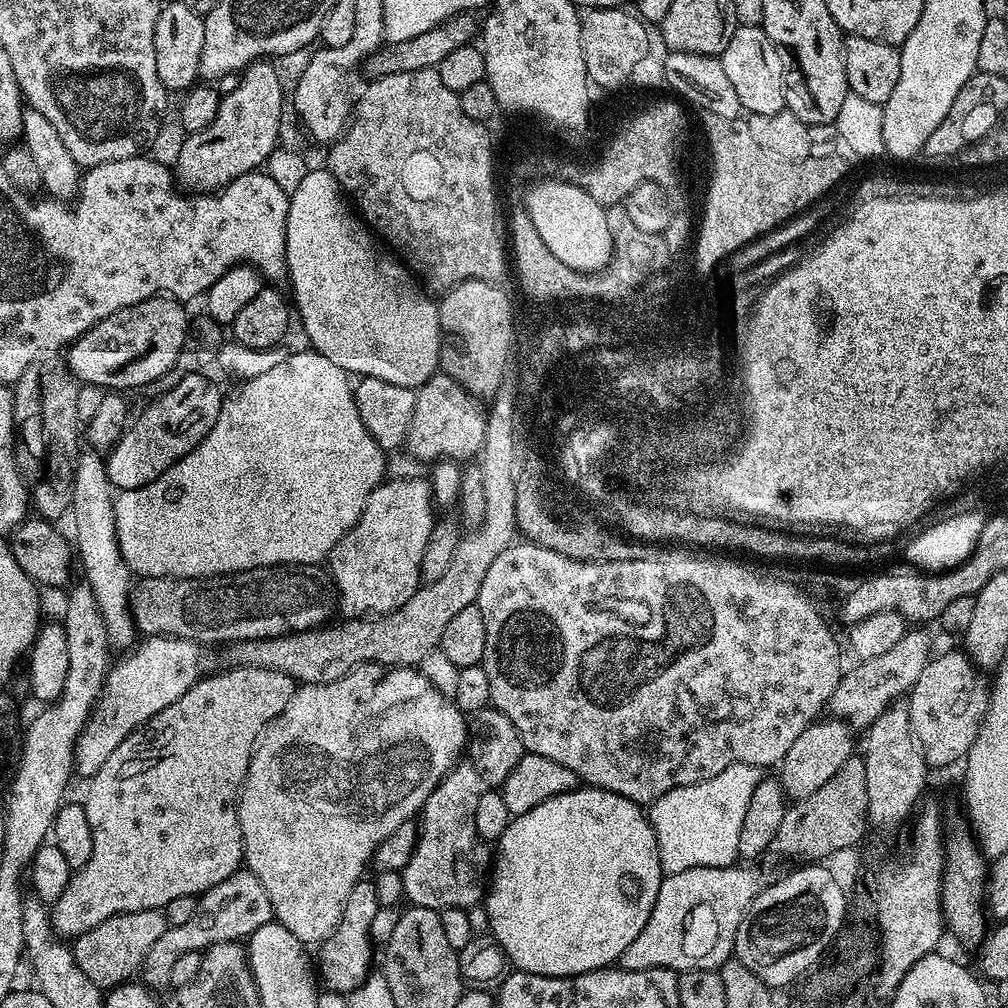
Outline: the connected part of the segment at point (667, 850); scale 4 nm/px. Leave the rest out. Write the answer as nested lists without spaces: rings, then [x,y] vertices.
[[[739,764],[726,766],[722,774],[714,774],[714,778],[706,778],[706,782],[678,786],[662,794],[662,798],[650,805],[646,815],[652,821],[660,851],[660,867],[665,873],[681,872],[698,866],[730,868],[737,863],[738,830],[742,830],[742,818],[746,818],[746,806],[750,806],[750,794],[754,794],[757,782],[757,777],[751,774],[751,771],[742,770]]]

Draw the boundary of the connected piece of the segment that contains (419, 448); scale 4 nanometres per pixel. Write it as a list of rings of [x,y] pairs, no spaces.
[[[443,374],[431,376],[425,384],[415,389],[415,393],[414,414],[410,418],[410,426],[404,439],[409,454],[416,460],[428,460],[427,462],[439,462],[445,459],[453,462],[471,461],[475,457],[472,455],[475,452],[477,455],[484,447],[484,431],[487,424],[485,409],[483,407],[480,409],[481,401],[471,396],[458,382],[454,382],[454,378]]]

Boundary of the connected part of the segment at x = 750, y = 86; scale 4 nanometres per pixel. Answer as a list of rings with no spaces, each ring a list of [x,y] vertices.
[[[740,24],[734,34],[730,34],[730,42],[726,42],[726,50],[718,59],[722,62],[722,70],[726,70],[728,81],[738,93],[738,102],[745,113],[778,114],[785,111],[782,58],[778,58],[774,42],[766,38],[759,24]]]

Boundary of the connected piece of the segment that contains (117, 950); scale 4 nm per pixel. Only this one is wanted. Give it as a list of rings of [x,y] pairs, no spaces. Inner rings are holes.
[[[134,910],[126,914],[118,914],[114,918],[106,918],[106,922],[98,922],[94,930],[86,930],[86,934],[75,937],[71,945],[74,962],[78,962],[78,970],[90,978],[101,990],[118,988],[133,979],[132,976],[141,971],[150,946],[166,934],[169,924],[163,911]]]

